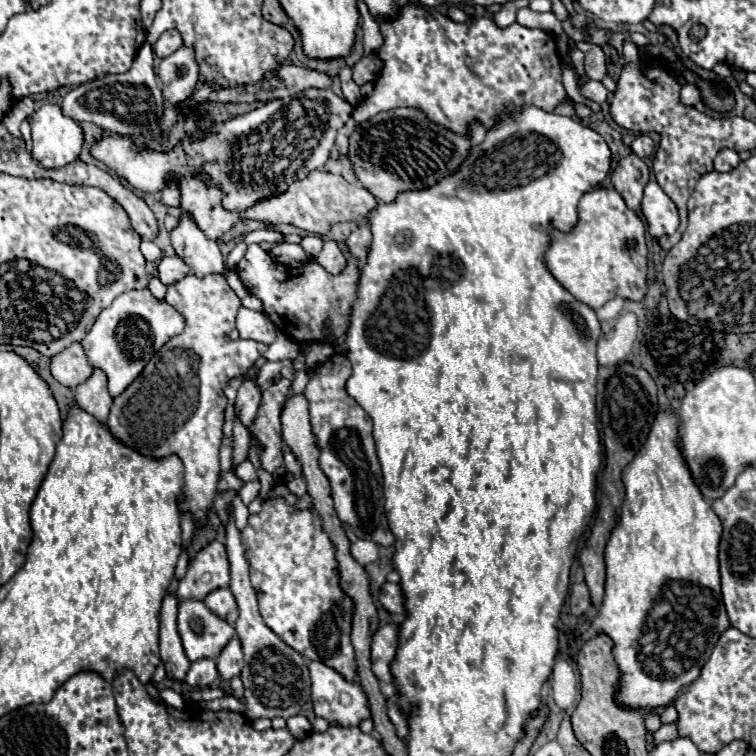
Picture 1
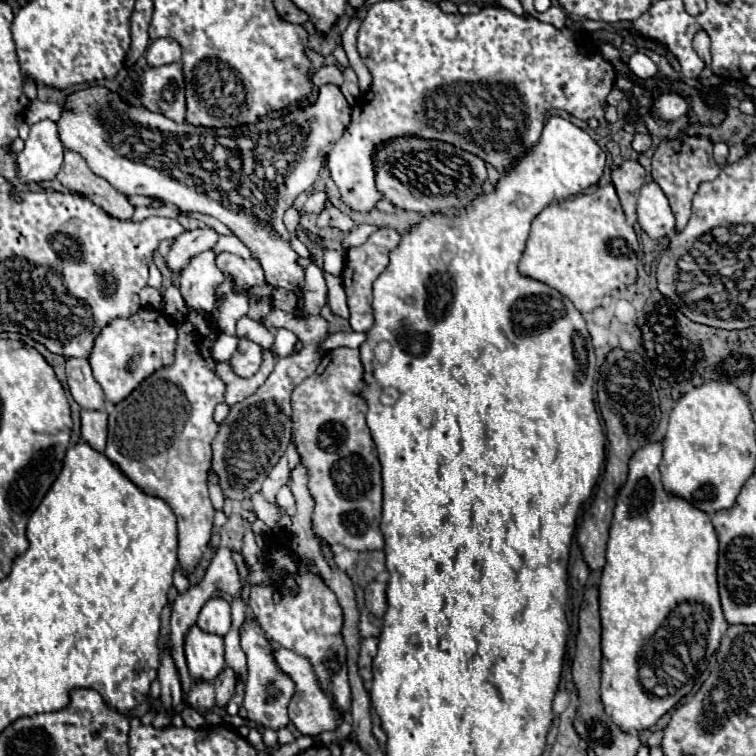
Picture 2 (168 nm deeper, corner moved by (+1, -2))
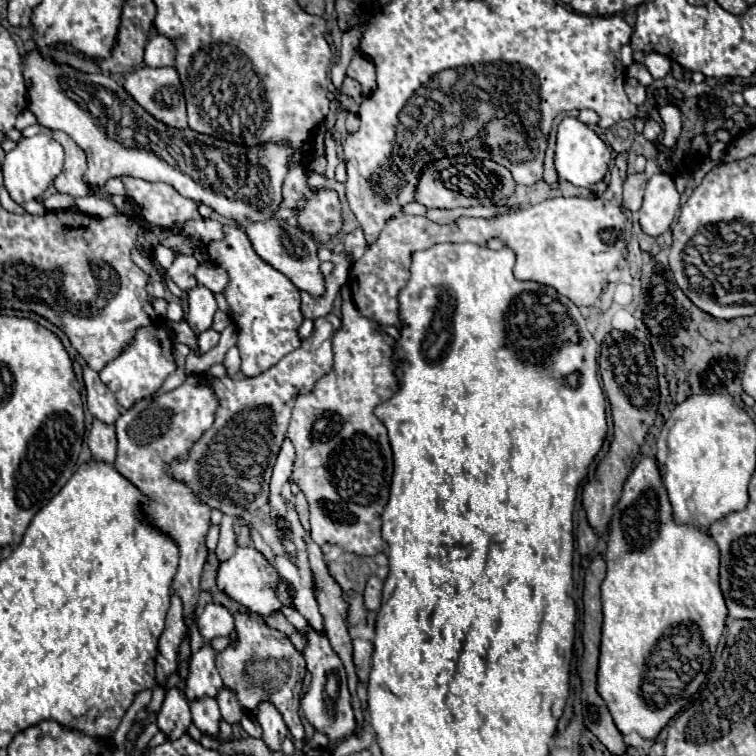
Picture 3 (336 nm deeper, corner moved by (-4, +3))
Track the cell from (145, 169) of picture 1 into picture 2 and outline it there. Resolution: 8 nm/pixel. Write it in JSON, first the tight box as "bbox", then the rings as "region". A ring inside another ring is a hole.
{"bbox":[57,84,351,292],"region":[[[335,84],[321,86],[317,100],[309,106],[237,130],[207,130],[187,122],[177,124],[163,114],[129,104],[105,86],[71,92],[61,106],[61,118],[57,120],[59,140],[65,148],[79,152],[93,174],[107,180],[125,196],[157,196],[185,212],[217,218],[253,252],[271,286],[293,292],[303,288],[305,270],[299,264],[299,254],[289,244],[291,236],[283,224],[283,212],[301,192],[315,184],[327,152],[349,126],[351,106]],[[227,138],[237,146],[241,168],[231,174],[219,174],[209,164],[217,140]],[[219,176],[229,182],[217,182],[221,180]]]}

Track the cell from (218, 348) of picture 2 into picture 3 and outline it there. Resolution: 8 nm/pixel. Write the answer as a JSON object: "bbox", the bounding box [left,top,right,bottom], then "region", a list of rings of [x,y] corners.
{"bbox":[224,347,240,375],"region":[[[230,347],[226,357],[224,357],[224,365],[228,369],[230,375],[236,375],[240,371],[240,355],[238,355],[238,349],[236,347]]]}

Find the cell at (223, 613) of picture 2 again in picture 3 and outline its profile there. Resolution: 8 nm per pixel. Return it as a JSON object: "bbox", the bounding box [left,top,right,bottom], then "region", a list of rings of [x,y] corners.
{"bbox":[198,603,236,641],"region":[[[208,603],[202,615],[198,617],[198,629],[206,641],[220,637],[220,635],[232,635],[236,631],[234,615],[224,605]]]}

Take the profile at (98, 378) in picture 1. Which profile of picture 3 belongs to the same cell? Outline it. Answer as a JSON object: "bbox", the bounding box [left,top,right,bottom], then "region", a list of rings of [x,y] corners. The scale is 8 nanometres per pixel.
{"bbox":[88,419,116,463],"region":[[[94,419],[90,435],[88,435],[88,447],[90,447],[94,459],[114,463],[114,457],[116,457],[114,425],[106,425],[100,419]]]}

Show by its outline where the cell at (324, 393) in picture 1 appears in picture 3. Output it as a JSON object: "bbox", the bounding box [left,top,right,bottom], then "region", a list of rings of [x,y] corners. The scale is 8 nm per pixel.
{"bbox":[288,287,398,555],"region":[[[344,287],[342,289],[342,327],[336,331],[334,335],[334,365],[328,373],[324,373],[316,385],[312,387],[312,391],[300,393],[296,397],[296,405],[292,409],[292,421],[288,427],[288,439],[292,441],[294,449],[296,449],[296,463],[294,463],[294,473],[292,473],[292,481],[296,481],[300,485],[300,489],[304,491],[308,505],[310,505],[310,525],[312,525],[312,539],[318,545],[324,543],[334,543],[338,547],[342,547],[344,551],[356,553],[356,555],[376,555],[376,553],[384,553],[388,549],[388,543],[382,539],[380,535],[380,515],[388,503],[388,487],[390,487],[390,479],[392,479],[392,451],[390,451],[390,443],[388,443],[388,435],[386,435],[386,427],[374,417],[374,407],[378,403],[382,403],[384,399],[390,399],[394,395],[394,391],[398,389],[398,381],[394,377],[394,365],[392,365],[392,345],[394,339],[390,335],[382,335],[378,333],[378,325],[374,321],[368,321],[366,317],[362,317],[352,301],[350,291]]]}

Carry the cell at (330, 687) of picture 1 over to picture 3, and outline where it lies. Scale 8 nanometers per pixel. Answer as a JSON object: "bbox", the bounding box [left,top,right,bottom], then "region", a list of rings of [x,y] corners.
{"bbox":[216,613,306,739],"region":[[[236,613],[236,645],[226,647],[216,657],[216,667],[222,675],[224,687],[232,689],[246,713],[252,713],[260,701],[270,699],[276,709],[282,713],[290,733],[294,739],[304,739],[304,725],[298,715],[300,709],[300,695],[302,695],[302,683],[306,675],[306,663],[302,653],[292,645],[292,641],[262,623],[260,619],[252,619],[248,613]]]}

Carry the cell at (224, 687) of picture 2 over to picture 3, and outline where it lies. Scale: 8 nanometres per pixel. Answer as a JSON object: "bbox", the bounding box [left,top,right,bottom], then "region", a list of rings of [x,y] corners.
{"bbox":[216,689,242,723],"region":[[[222,689],[218,695],[216,695],[216,701],[218,701],[218,705],[220,705],[220,713],[222,713],[222,717],[224,717],[224,721],[228,721],[228,723],[238,723],[240,721],[240,717],[242,717],[242,707],[240,707],[240,703],[238,703],[238,699],[236,699],[236,693],[232,691],[232,689]]]}

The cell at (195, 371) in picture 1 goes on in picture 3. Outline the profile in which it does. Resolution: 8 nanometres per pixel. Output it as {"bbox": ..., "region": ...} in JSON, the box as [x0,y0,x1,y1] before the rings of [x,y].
{"bbox":[114,375,218,613],"region":[[[188,375],[186,381],[166,391],[158,397],[144,397],[136,401],[130,409],[126,409],[116,421],[116,437],[118,437],[118,453],[114,467],[122,473],[130,483],[134,483],[148,499],[144,503],[144,513],[152,521],[154,527],[168,533],[178,541],[180,547],[180,565],[174,577],[172,589],[184,601],[184,613],[196,609],[198,593],[200,593],[200,573],[206,563],[206,533],[210,529],[210,509],[184,485],[184,481],[176,481],[170,473],[170,465],[176,461],[186,461],[190,447],[204,435],[206,429],[212,427],[216,417],[218,397],[214,391],[196,375]]]}

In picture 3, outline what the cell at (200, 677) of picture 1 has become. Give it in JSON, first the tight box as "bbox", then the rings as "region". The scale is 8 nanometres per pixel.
{"bbox":[190,697,220,735],"region":[[[202,697],[190,701],[190,711],[192,711],[192,721],[202,733],[218,735],[218,723],[220,723],[220,709],[214,697]]]}

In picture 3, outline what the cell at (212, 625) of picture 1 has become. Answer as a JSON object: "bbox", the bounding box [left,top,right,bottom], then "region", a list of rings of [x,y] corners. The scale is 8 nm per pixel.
{"bbox":[184,643,222,699],"region":[[[204,643],[190,659],[188,667],[188,679],[186,679],[186,691],[184,695],[188,699],[198,697],[216,697],[216,693],[222,689],[222,679],[216,669],[216,651],[210,643]]]}

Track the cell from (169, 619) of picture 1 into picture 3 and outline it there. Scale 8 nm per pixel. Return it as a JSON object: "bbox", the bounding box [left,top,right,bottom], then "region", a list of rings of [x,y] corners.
{"bbox":[156,687,192,739],"region":[[[170,687],[166,691],[166,699],[162,703],[162,709],[156,721],[158,721],[160,731],[164,731],[168,739],[178,739],[192,723],[188,699],[182,695],[178,687]]]}

